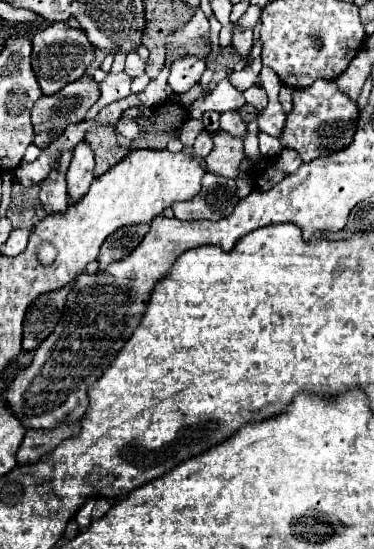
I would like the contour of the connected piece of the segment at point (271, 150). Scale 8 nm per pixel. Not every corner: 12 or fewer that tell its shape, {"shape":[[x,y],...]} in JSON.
{"shape":[[258,135],[262,156],[278,156],[283,147],[278,138]]}

